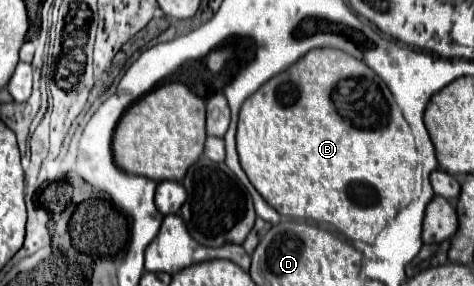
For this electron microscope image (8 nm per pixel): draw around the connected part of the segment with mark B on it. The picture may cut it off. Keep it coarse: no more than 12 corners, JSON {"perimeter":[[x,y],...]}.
{"perimeter":[[312,49],[250,95],[240,165],[280,215],[374,243],[412,201],[386,83]]}

